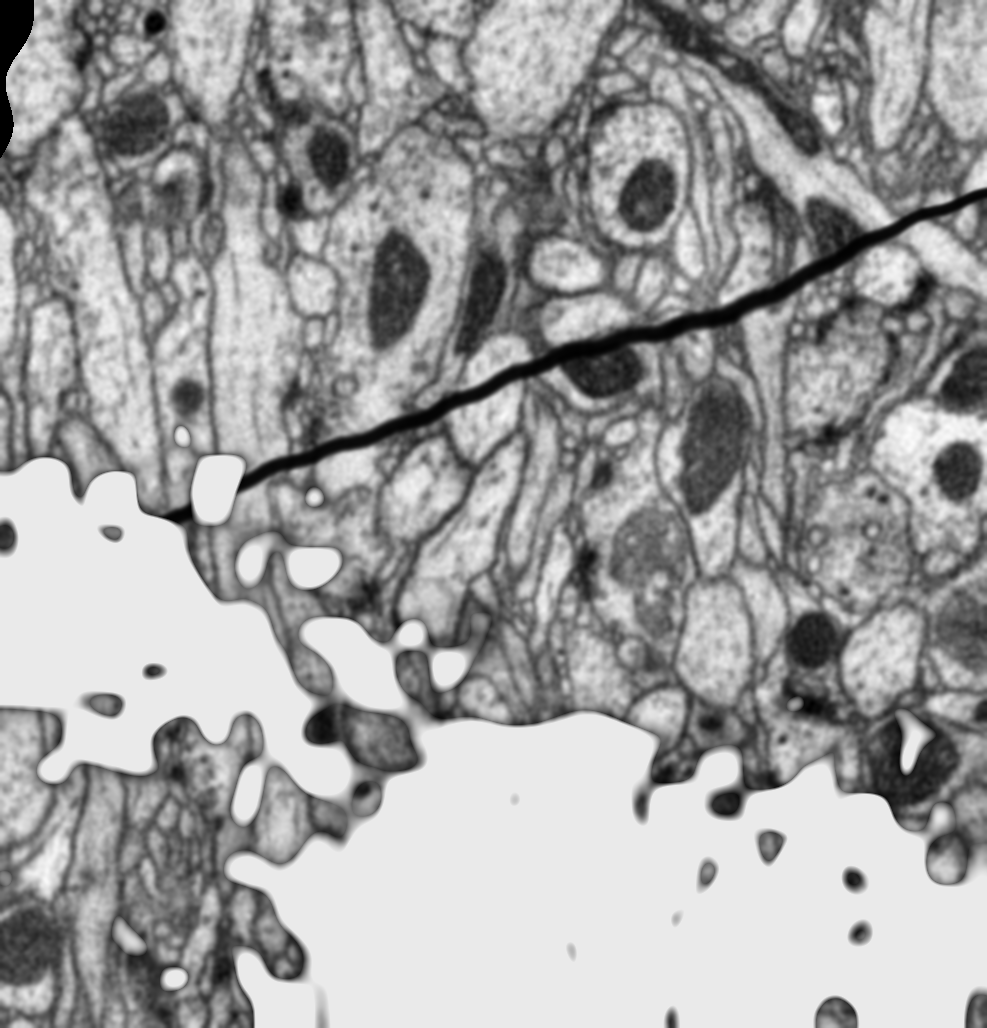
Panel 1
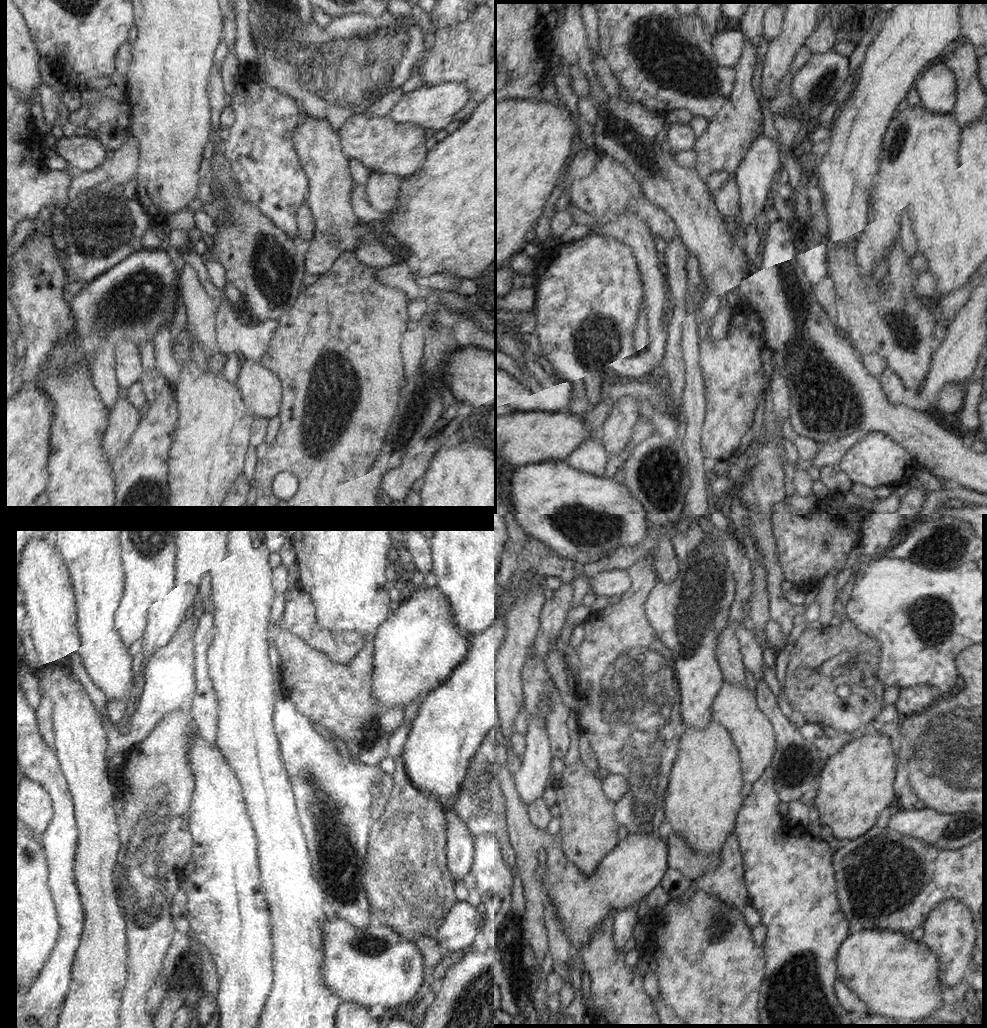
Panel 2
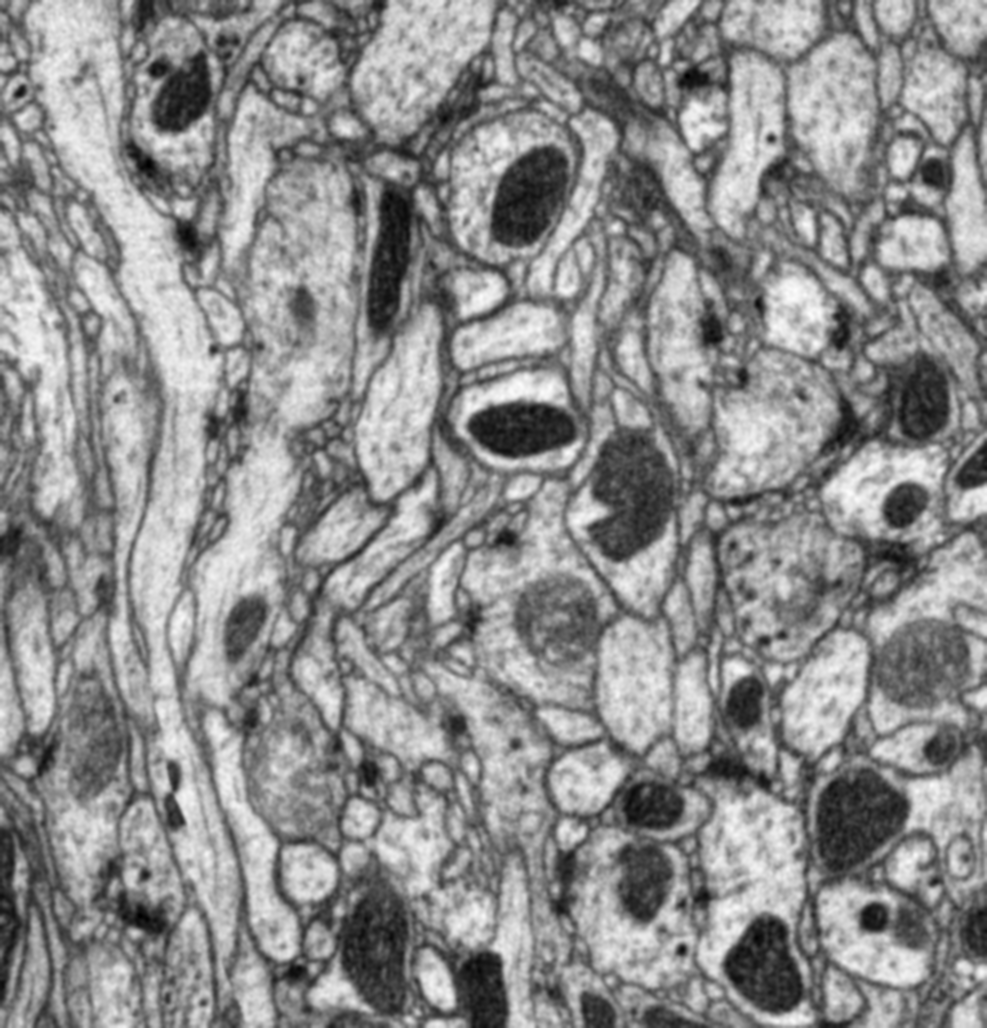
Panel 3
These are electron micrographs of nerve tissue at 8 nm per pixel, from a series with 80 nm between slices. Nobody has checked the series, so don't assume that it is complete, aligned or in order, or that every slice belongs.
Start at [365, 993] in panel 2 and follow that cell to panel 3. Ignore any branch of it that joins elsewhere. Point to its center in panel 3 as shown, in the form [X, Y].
[308, 872]

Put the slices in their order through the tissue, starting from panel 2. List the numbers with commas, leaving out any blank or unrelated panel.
2, 1, 3

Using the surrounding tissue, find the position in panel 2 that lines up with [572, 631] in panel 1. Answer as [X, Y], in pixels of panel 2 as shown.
[561, 767]

